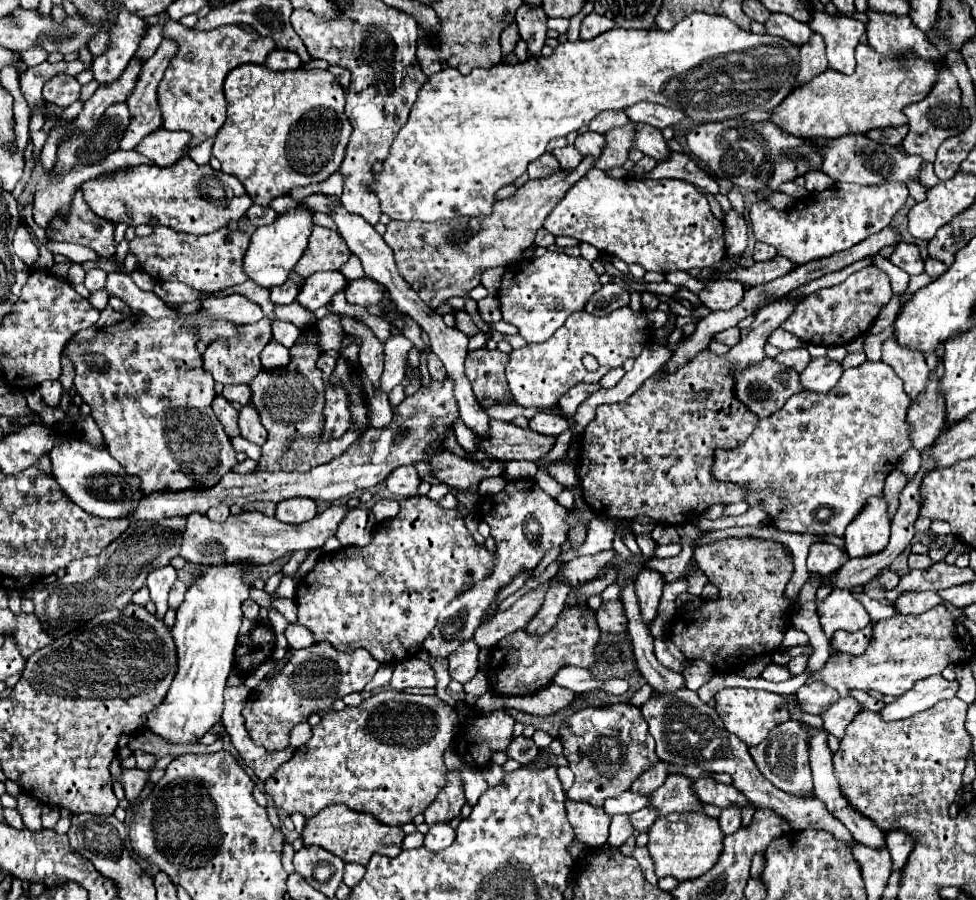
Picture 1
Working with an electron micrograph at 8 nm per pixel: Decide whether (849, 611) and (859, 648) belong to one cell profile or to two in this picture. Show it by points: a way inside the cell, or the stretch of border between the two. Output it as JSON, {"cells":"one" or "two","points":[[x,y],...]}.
{"cells":"two","points":[[830,641],[837,630],[853,633],[863,630],[863,628],[872,623]]}

